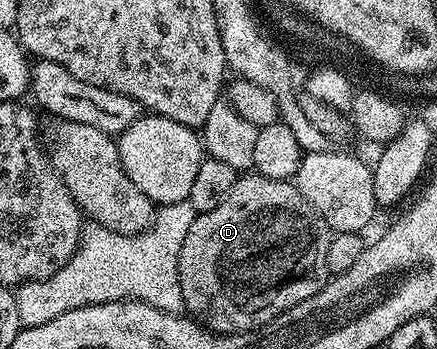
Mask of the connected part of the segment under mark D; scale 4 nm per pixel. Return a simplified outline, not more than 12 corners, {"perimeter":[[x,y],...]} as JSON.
{"perimeter":[[243,172],[178,256],[185,312],[246,333],[325,287],[332,230]]}

